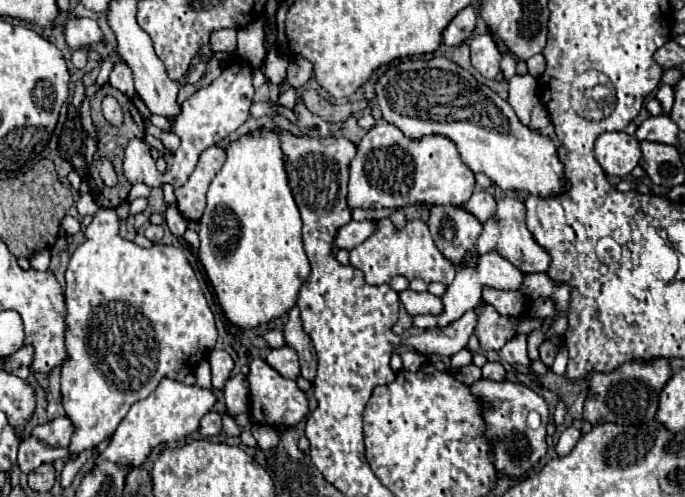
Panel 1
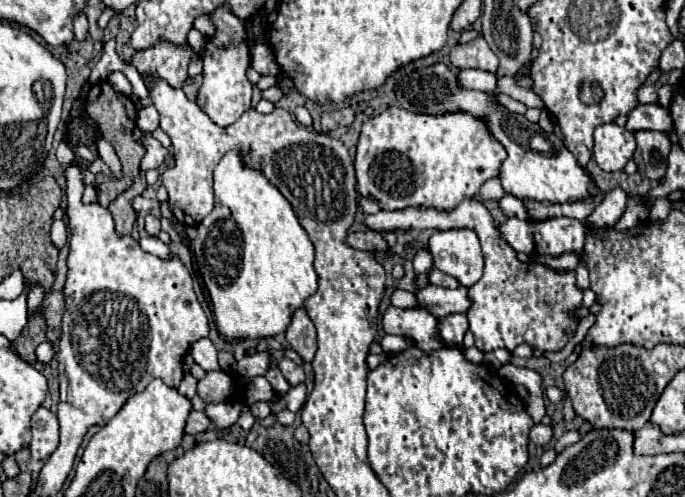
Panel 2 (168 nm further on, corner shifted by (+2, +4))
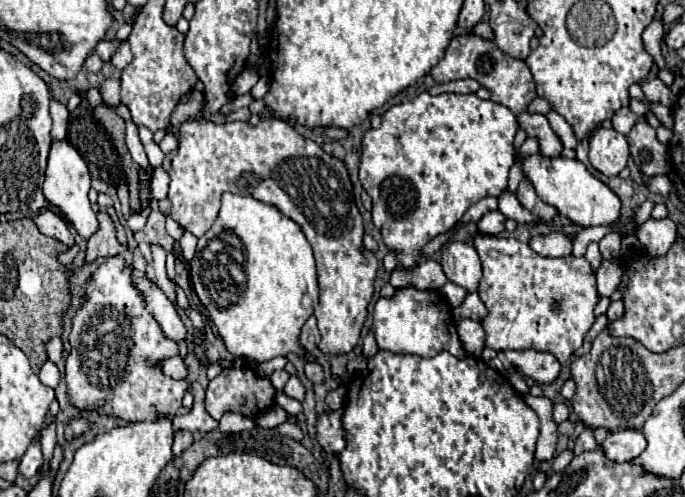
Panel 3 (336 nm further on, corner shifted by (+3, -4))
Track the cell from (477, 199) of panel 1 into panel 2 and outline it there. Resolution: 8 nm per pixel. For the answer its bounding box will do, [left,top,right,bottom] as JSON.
[367,199,583,353]

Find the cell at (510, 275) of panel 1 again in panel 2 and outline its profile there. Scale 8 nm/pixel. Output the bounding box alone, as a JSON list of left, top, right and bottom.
[393,289,417,309]

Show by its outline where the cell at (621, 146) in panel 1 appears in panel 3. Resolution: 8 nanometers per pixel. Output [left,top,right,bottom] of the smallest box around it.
[590,129,630,177]

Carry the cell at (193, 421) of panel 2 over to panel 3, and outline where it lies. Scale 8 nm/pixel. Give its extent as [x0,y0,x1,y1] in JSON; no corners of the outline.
[172,431,194,457]

